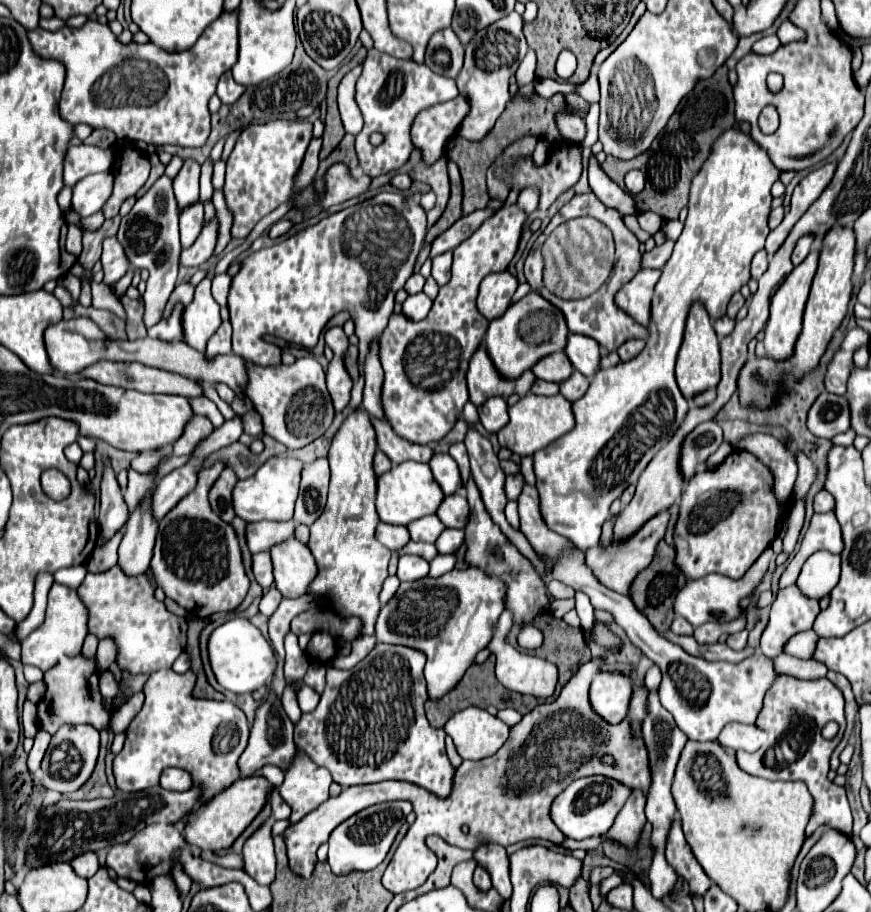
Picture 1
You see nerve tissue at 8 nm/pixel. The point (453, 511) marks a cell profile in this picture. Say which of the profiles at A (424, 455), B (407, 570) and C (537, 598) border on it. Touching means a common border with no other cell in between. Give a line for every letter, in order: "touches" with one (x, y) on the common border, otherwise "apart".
A: apart
B: apart
C: touches (469, 507)

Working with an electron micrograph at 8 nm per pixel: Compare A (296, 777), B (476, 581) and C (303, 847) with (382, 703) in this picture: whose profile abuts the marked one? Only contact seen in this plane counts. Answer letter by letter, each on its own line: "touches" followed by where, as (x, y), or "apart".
A: touches (316, 763)
B: touches (417, 651)
C: touches (411, 783)

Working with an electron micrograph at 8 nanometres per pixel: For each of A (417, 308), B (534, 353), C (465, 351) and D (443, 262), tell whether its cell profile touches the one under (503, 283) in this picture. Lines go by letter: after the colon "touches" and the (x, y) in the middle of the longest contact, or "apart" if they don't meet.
A: apart
B: touches (501, 314)
C: touches (478, 293)
D: apart

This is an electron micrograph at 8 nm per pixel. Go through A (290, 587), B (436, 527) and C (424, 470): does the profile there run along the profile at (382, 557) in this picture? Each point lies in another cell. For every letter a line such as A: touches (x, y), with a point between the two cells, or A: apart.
A: touches (315, 563)
B: apart
C: touches (375, 500)

